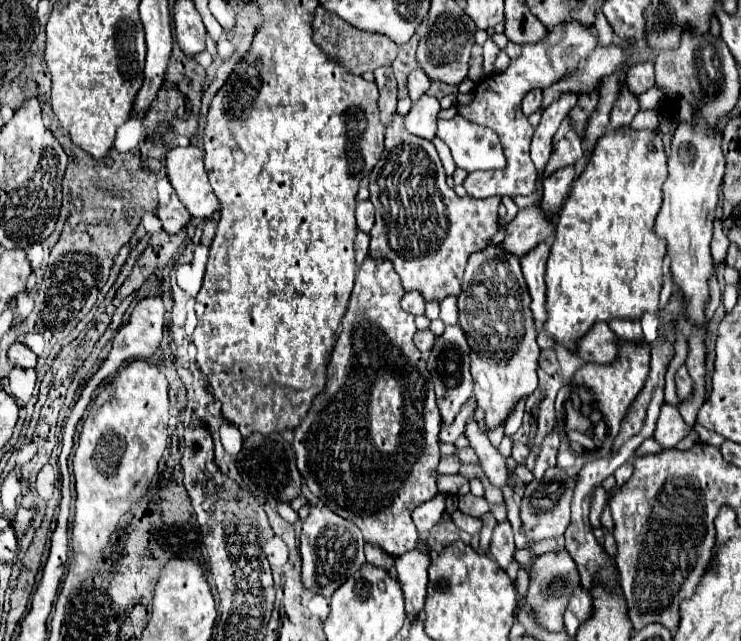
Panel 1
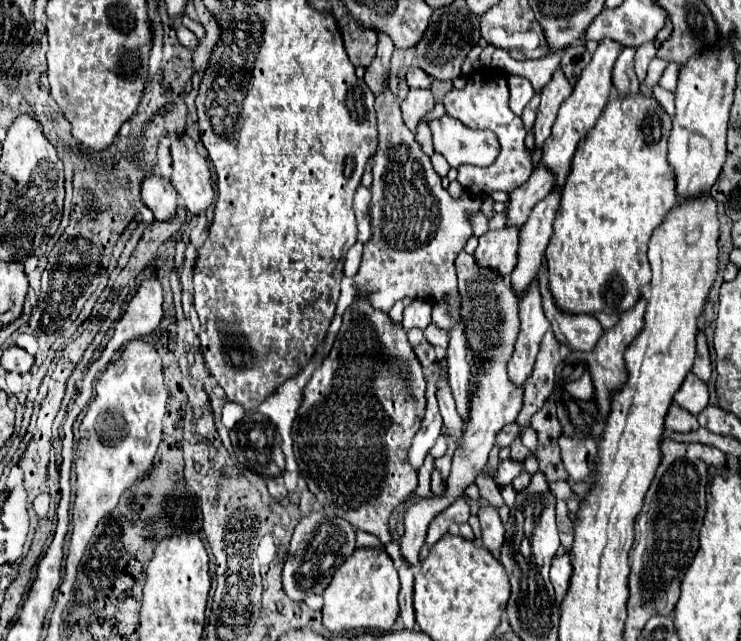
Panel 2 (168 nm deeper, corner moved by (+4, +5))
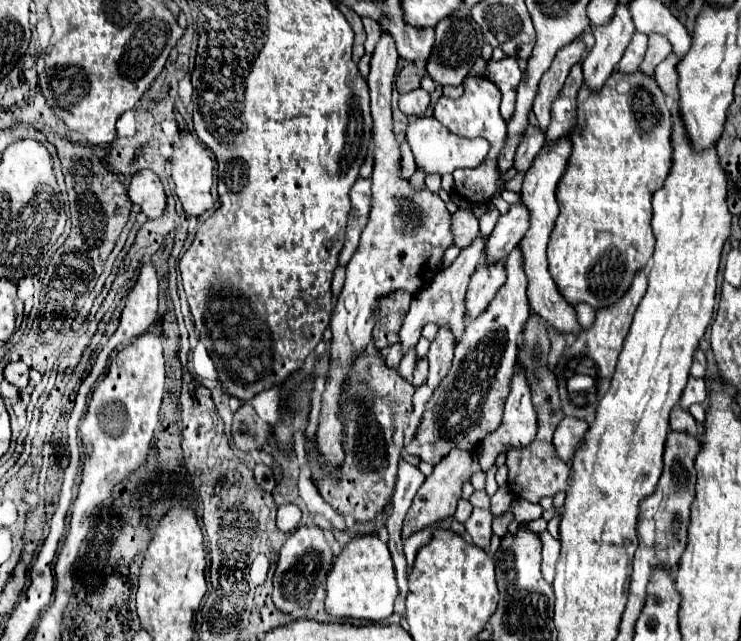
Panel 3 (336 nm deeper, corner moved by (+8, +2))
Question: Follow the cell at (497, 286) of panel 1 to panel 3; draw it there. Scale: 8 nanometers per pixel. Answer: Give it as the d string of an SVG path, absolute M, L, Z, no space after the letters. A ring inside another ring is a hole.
M450 451L436 467L434 473L430 477L426 477L426 481L422 483L420 491L416 493L412 507L408 509L408 515L404 519L404 527L402 527L402 539L408 539L412 533L422 531L424 527L438 523L440 519L448 519L454 515L456 511L456 503L460 499L462 493L462 485L466 479L470 479L470 475L474 475L476 471L480 471L478 465L478 455L476 451Z

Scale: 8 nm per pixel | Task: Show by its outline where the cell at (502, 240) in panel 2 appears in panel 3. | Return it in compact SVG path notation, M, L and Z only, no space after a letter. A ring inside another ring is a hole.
M480 263L476 275L472 275L468 293L466 293L466 319L476 319L490 305L498 289L506 283L504 263L496 263L496 267L484 267Z

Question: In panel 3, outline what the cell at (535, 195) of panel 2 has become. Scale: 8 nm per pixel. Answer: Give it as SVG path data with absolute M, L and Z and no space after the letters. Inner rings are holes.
M518 203L512 205L512 209L498 219L492 235L488 237L486 263L504 261L510 251L518 247L524 231L528 231L528 211L524 211L524 205Z

